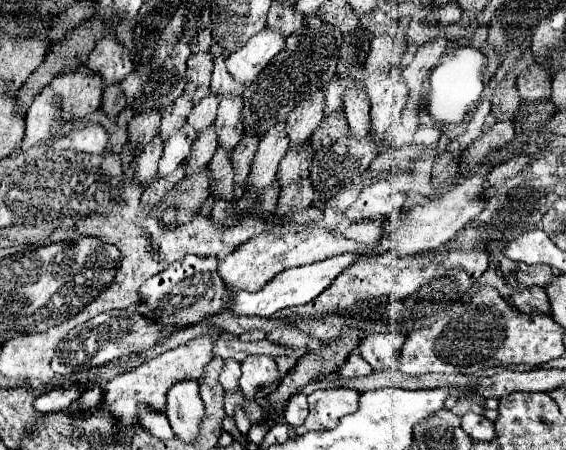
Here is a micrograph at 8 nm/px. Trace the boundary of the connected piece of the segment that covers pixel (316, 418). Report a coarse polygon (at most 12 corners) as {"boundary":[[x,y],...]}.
{"boundary":[[315,390],[295,432],[327,430],[359,410],[357,390]]}

